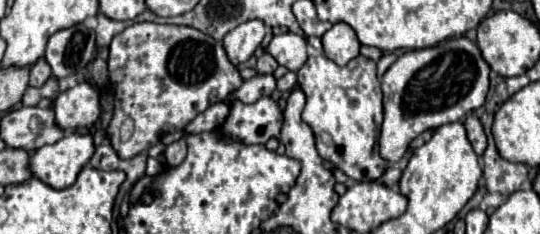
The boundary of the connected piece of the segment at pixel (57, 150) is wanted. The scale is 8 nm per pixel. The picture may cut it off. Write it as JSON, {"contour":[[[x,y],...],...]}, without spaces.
{"contour":[[[66,134],[62,140],[38,148],[28,162],[28,168],[50,188],[62,190],[76,182],[78,172],[92,154],[94,142],[90,134]]]}

